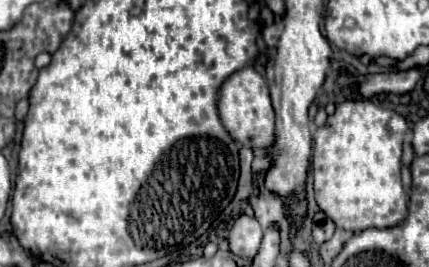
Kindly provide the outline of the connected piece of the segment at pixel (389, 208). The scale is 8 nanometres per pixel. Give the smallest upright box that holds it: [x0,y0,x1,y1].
[314,99,408,231]

